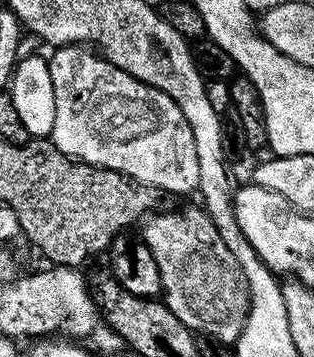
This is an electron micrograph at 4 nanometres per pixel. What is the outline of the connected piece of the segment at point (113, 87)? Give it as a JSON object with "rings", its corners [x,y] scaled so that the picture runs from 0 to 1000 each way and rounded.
{"rings":[[[277,126],[178,132],[156,154],[156,216],[169,216],[169,275],[182,280],[182,328],[159,392],[194,429],[299,468],[331,468],[411,490],[443,513],[475,513],[510,538],[583,546],[634,518],[627,415],[615,409],[615,361],[589,339],[589,317],[513,249],[487,249],[436,216],[373,193]]]}

